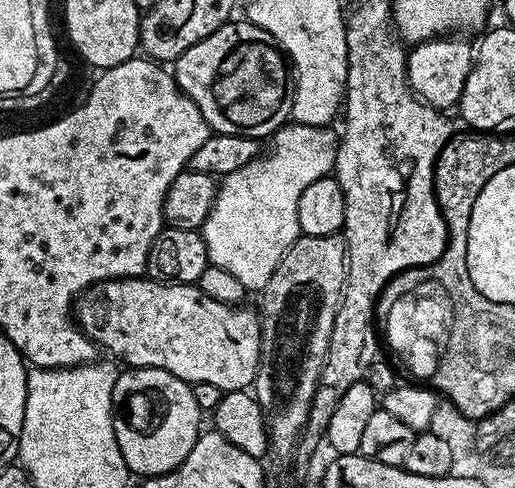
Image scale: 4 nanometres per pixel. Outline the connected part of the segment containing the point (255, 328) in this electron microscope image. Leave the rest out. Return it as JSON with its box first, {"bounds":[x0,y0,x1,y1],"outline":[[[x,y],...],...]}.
{"bounds":[74,275,260,393],"outline":[[[145,275],[118,277],[114,281],[101,281],[85,289],[74,302],[74,320],[103,352],[105,349],[113,353],[108,355],[117,362],[125,361],[125,366],[170,371],[170,375],[192,385],[211,383],[224,393],[239,393],[255,382],[260,358],[260,319],[255,308],[244,308],[210,299],[210,295],[201,291],[199,284],[153,281]]]}

